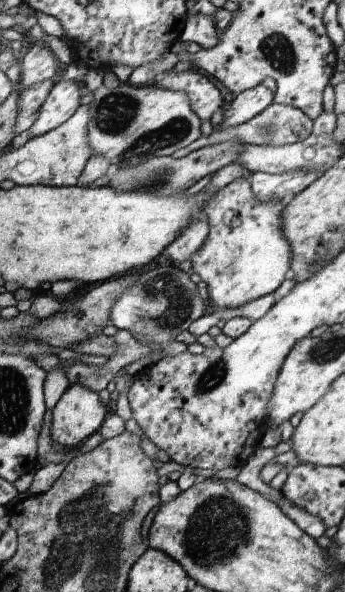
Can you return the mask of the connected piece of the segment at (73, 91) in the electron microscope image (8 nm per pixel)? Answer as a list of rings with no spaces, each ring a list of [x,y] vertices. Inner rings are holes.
[[[73,81],[56,83],[40,108],[37,120],[29,128],[31,137],[49,133],[80,109],[80,86]]]

